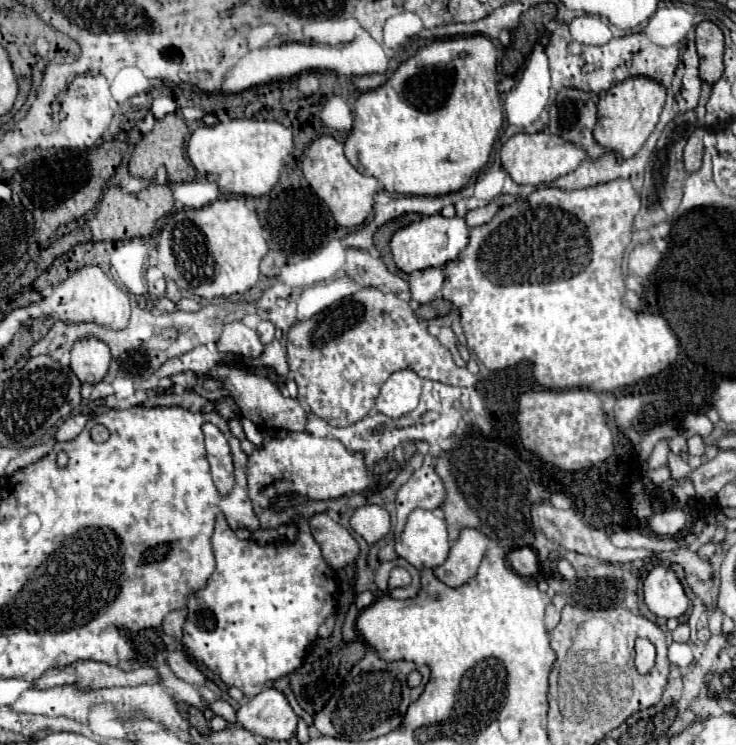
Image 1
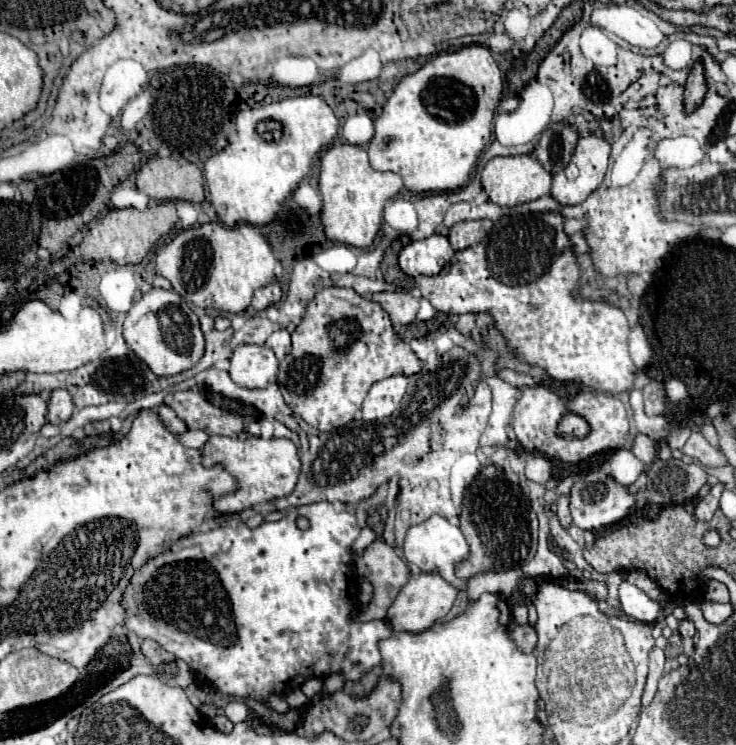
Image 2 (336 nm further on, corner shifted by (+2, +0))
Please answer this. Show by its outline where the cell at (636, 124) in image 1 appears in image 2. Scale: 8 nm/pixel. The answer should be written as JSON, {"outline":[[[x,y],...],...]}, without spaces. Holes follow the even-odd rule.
{"outline":[[[579,138],[569,166],[553,176],[551,196],[563,206],[581,204],[603,182],[609,150],[605,138]]]}

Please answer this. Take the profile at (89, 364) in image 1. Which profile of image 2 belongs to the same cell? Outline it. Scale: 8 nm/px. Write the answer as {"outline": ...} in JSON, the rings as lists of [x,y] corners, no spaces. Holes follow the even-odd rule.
{"outline":[[[55,390],[49,396],[49,408],[47,408],[47,422],[49,424],[63,424],[71,418],[73,414],[73,400],[71,394],[67,390]]]}

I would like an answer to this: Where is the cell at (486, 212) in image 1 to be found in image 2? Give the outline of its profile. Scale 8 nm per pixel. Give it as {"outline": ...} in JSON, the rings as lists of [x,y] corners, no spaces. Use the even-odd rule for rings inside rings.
{"outline":[[[467,220],[467,222],[459,222],[451,228],[449,234],[449,242],[455,250],[465,250],[471,248],[475,244],[479,244],[489,230],[493,228],[491,220]]]}

